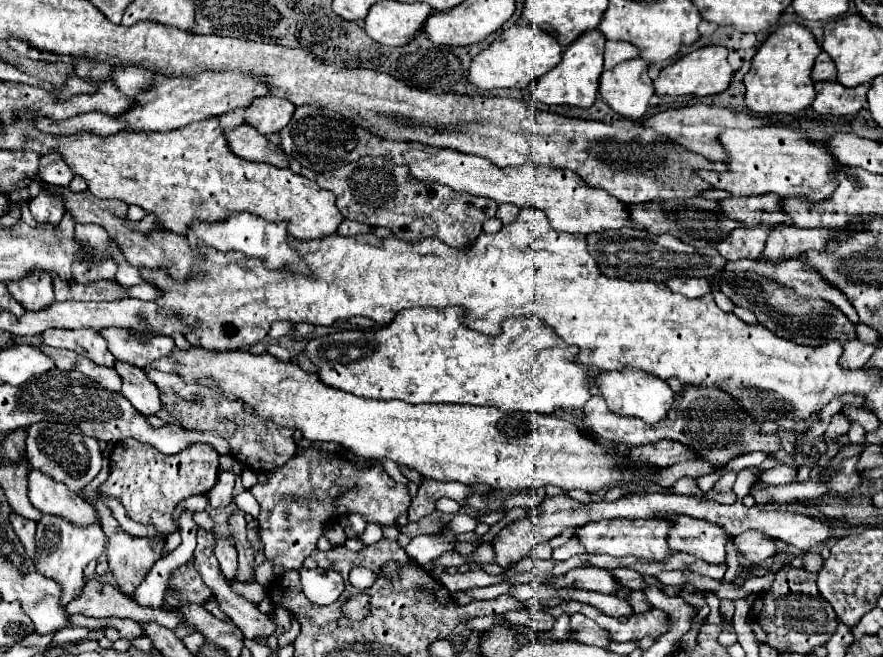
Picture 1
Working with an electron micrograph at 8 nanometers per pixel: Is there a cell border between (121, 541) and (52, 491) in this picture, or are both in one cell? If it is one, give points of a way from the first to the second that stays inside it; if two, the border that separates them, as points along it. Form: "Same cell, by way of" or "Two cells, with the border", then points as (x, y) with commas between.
Two cells, with the border (88, 501), (94, 507), (94, 510), (96, 510), (96, 512), (98, 513), (99, 523)

